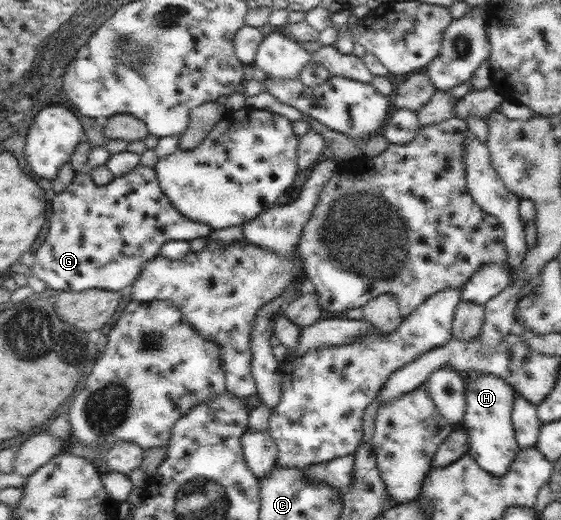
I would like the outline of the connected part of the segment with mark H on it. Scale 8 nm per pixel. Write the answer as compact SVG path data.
M477 373L467 376L465 395L466 411L463 421L469 437L467 454L471 455L484 471L500 477L508 471L520 449L511 420L512 407L516 399L515 389L497 376Z

